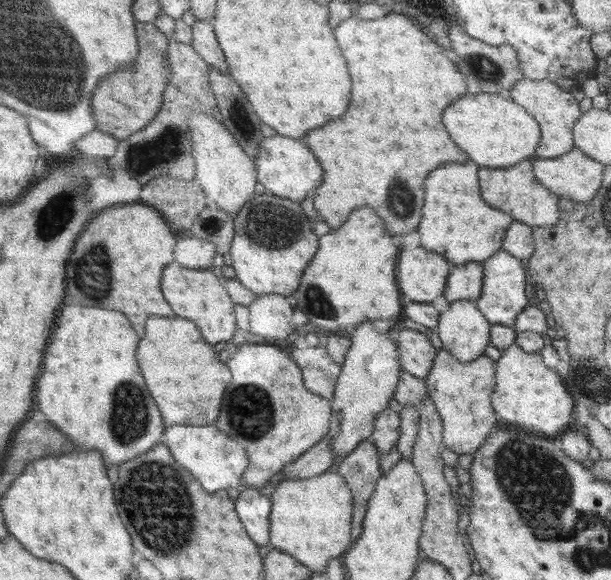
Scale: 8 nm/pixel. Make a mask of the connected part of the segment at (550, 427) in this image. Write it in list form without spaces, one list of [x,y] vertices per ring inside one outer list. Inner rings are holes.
[[[516,343],[501,352],[496,361],[496,387],[491,404],[499,419],[539,432],[541,436],[561,436],[575,426],[573,410],[578,407],[555,370],[551,370],[540,352],[527,353]]]

